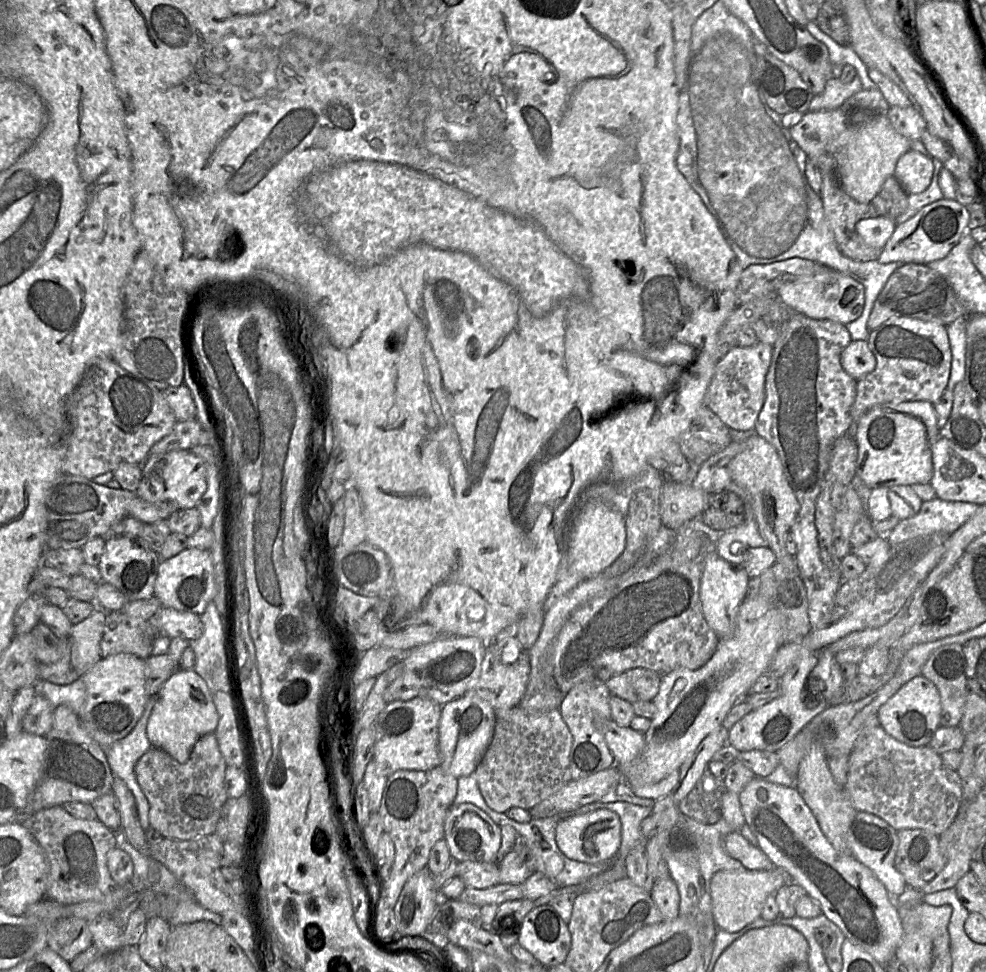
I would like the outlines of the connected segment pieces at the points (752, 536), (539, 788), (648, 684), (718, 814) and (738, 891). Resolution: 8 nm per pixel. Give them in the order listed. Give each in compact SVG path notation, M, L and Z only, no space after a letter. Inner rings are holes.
M746 503L746 519L736 527L724 531L716 541L716 552L727 562L742 565L743 555L750 549L767 547L759 533L757 523Z
M515 706L495 714L492 739L474 771L480 793L486 804L499 813L513 807L529 810L571 780L571 732L558 709L529 713Z
M636 668L614 675L606 686L612 696L628 702L652 701L657 695L661 683L661 675L645 669Z
M706 768L692 790L679 803L679 811L682 815L700 823L714 824L722 818L721 803L722 796L726 790L723 780L715 777L710 770Z
M778 867L771 870L741 868L717 872L710 884L712 915L717 927L729 933L739 932L760 917L766 899L775 895L789 881L788 875Z

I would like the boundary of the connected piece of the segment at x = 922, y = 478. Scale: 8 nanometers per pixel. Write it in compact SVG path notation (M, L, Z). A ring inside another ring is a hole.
M929 401L890 402L875 406L857 423L856 475L870 489L929 483L933 476L932 446L940 437L937 415Z

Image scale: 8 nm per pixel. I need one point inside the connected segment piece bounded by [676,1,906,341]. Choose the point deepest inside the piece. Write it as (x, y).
(734, 151)

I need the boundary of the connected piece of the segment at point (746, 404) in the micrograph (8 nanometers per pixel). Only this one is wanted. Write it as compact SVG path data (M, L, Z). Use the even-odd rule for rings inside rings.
M757 342L753 346L736 346L716 364L703 404L730 429L754 430L765 401L765 380L771 363L772 346Z

